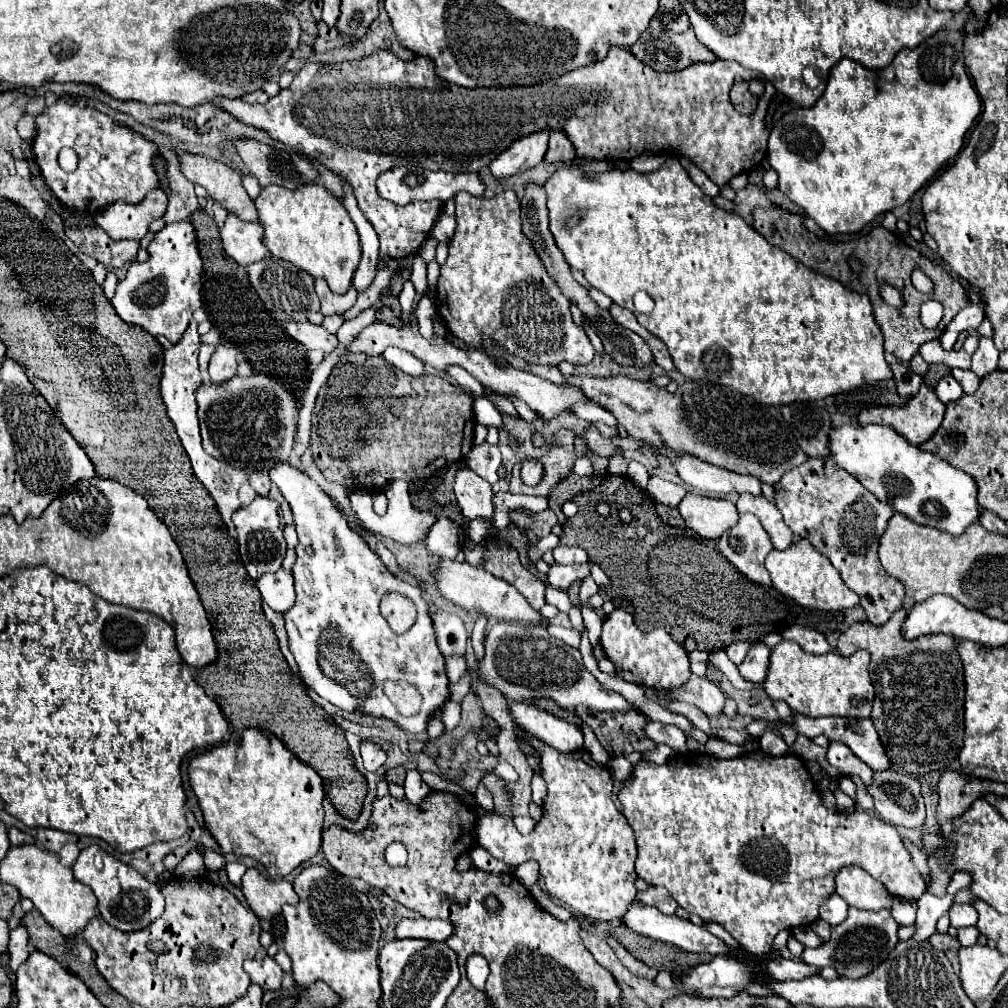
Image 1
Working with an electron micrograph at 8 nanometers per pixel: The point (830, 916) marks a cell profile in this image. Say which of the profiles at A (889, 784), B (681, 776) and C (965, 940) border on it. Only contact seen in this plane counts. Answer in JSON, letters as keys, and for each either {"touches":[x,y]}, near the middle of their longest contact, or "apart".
{"A":"apart","B":{"touches":[822,903]},"C":"apart"}

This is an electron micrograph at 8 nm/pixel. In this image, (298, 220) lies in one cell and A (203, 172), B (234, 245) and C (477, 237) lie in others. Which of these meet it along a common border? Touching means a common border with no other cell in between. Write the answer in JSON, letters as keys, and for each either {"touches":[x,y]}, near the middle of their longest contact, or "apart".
{"A":{"touches":[256,210]},"B":{"touches":[263,236]},"C":"apart"}

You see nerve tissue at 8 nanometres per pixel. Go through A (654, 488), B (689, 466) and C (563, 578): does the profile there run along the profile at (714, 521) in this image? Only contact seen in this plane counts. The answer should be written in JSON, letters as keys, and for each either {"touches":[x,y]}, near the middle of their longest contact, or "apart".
{"A":{"touches":[682,499]},"B":{"touches":[710,495]},"C":"apart"}

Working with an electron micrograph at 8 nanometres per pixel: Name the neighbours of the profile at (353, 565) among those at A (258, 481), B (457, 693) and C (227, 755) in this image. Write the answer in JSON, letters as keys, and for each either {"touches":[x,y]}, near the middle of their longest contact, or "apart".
{"A":{"touches":[269,477]},"B":{"touches":[448,691]},"C":"apart"}

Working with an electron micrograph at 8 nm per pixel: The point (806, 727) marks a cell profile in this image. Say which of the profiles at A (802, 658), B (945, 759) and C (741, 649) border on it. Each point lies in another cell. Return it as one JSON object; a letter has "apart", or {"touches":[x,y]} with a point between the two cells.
{"A":{"touches":[829,716]},"B":{"touches":[881,742]},"C":"apart"}

